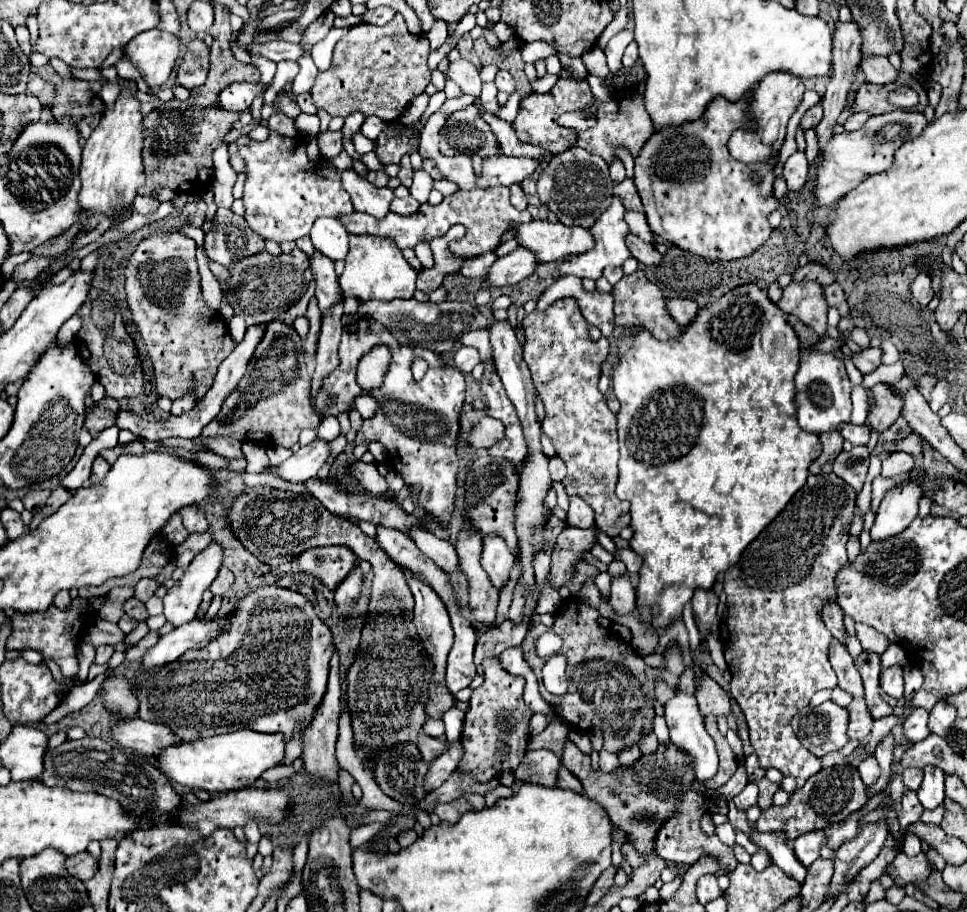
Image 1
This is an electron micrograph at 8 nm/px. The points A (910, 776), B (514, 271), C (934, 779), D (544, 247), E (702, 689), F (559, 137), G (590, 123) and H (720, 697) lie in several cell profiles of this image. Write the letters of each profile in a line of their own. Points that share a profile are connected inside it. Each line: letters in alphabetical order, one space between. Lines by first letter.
A
B
C
D
E H
F
G

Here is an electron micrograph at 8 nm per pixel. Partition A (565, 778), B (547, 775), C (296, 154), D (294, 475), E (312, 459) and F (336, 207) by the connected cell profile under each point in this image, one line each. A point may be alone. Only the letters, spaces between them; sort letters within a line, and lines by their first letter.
A
B
C F
D E

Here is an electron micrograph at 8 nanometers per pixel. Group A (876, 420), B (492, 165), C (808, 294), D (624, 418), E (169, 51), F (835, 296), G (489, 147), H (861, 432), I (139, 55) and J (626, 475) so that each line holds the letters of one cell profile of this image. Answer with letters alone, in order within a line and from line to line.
A
B
C
D J
E I
F
G
H

